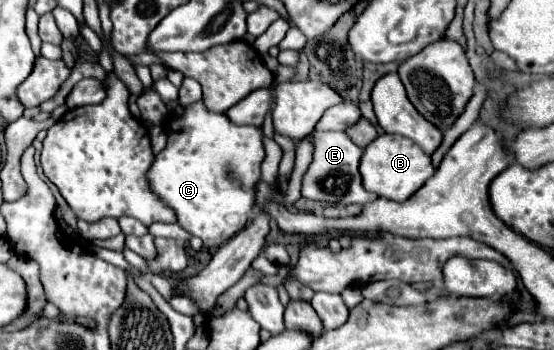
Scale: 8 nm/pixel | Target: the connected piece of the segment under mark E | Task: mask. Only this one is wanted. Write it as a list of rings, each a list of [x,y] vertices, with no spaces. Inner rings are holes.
[[[311,131],[309,135],[305,135],[305,139],[311,141],[313,145],[313,161],[307,169],[307,173],[303,175],[303,183],[301,183],[301,197],[305,199],[313,199],[313,201],[325,201],[325,203],[373,203],[377,197],[369,191],[365,191],[363,183],[361,183],[361,175],[359,175],[359,161],[361,161],[361,153],[363,149],[357,147],[347,133],[339,133],[339,131]]]

